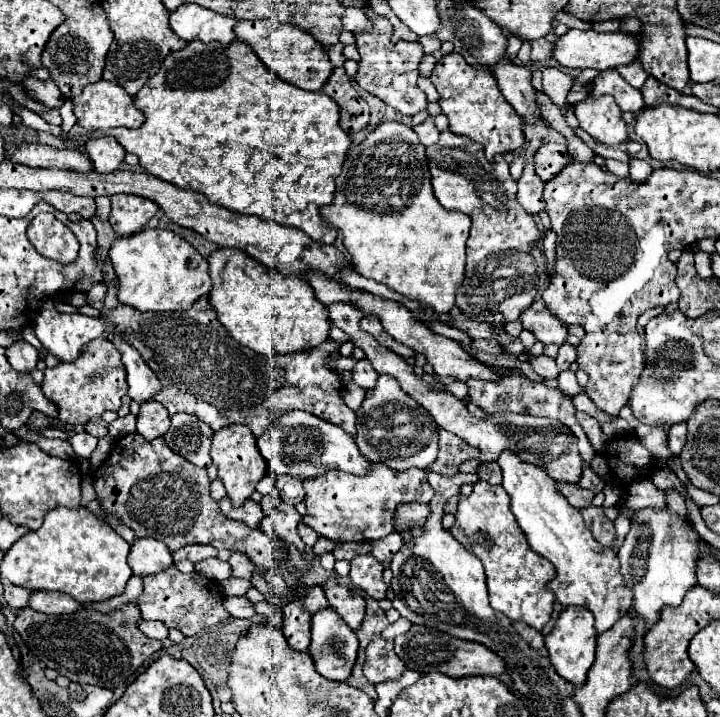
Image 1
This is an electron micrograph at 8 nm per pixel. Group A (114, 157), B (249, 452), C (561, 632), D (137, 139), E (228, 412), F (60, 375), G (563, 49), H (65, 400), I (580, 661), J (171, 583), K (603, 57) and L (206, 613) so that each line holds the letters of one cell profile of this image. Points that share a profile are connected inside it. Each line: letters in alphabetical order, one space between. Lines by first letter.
A
B
C I
D
E
F H
G K
J L

